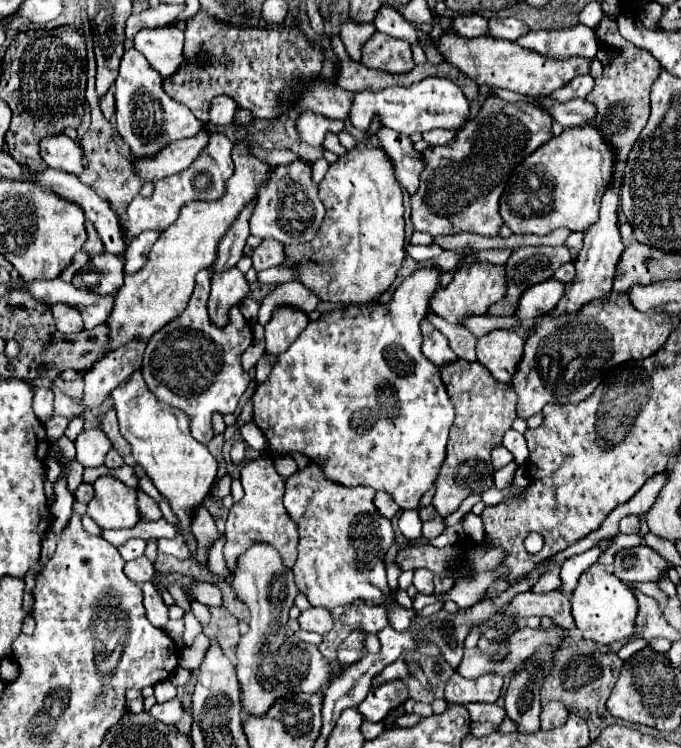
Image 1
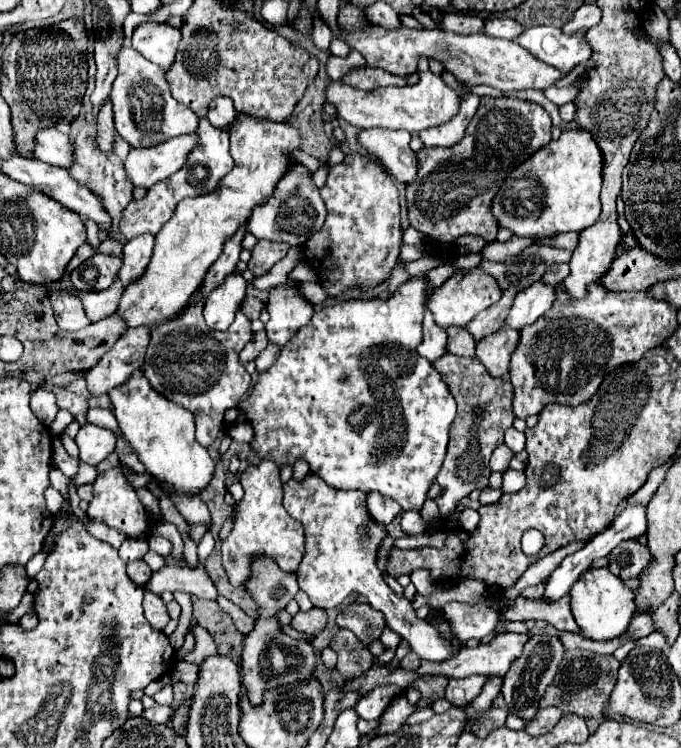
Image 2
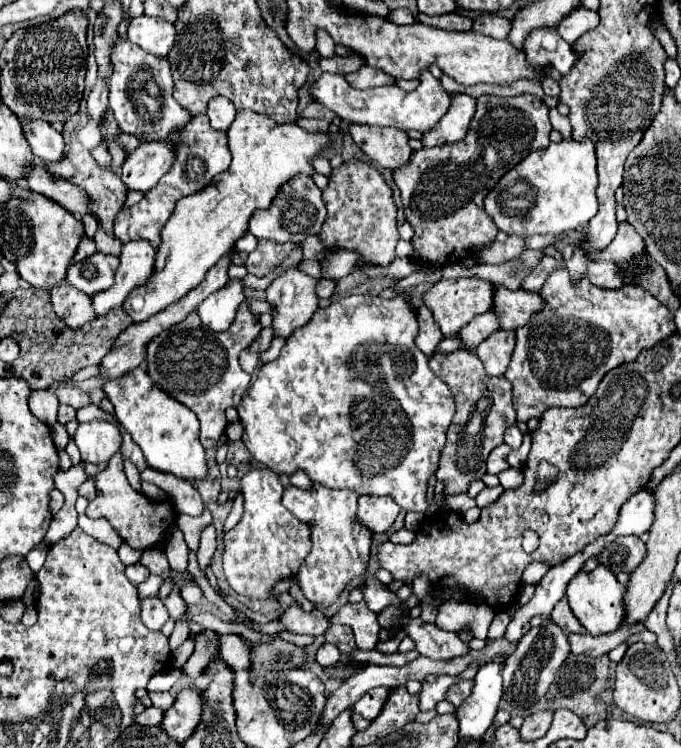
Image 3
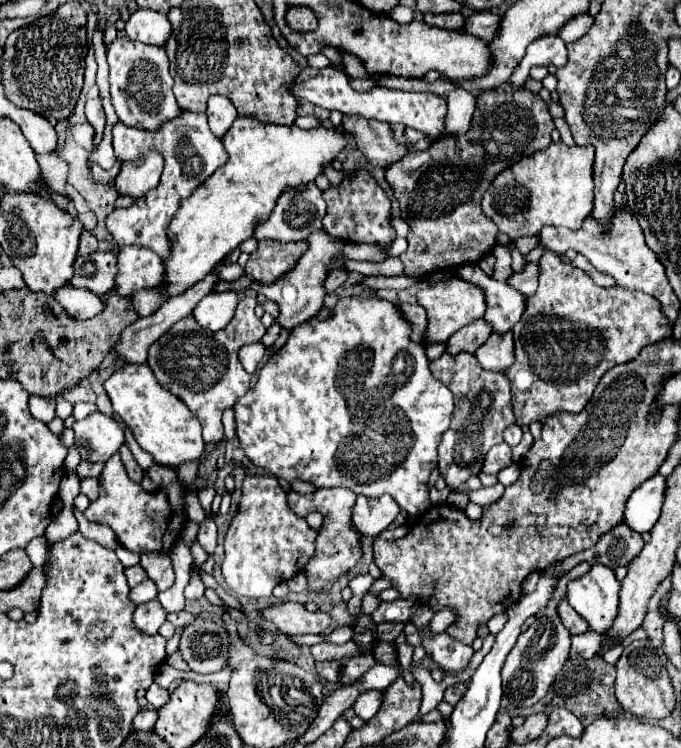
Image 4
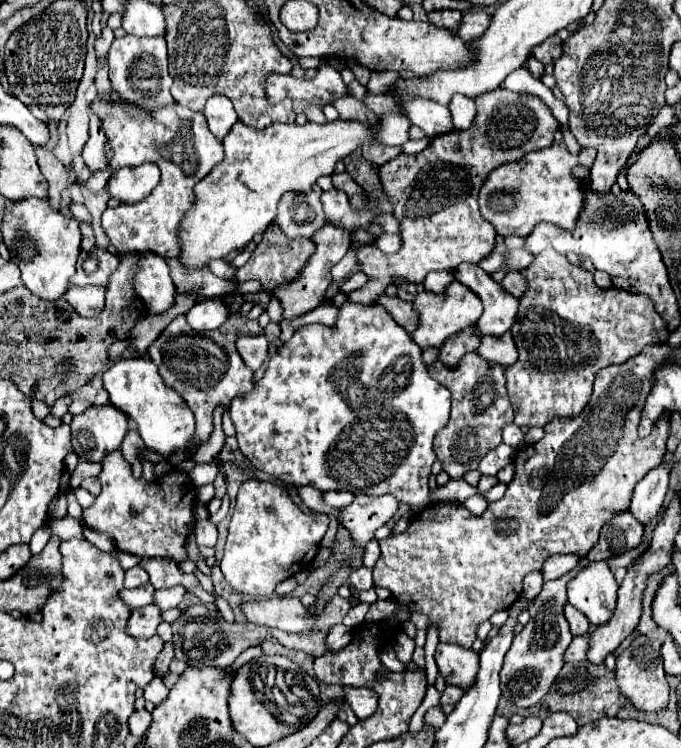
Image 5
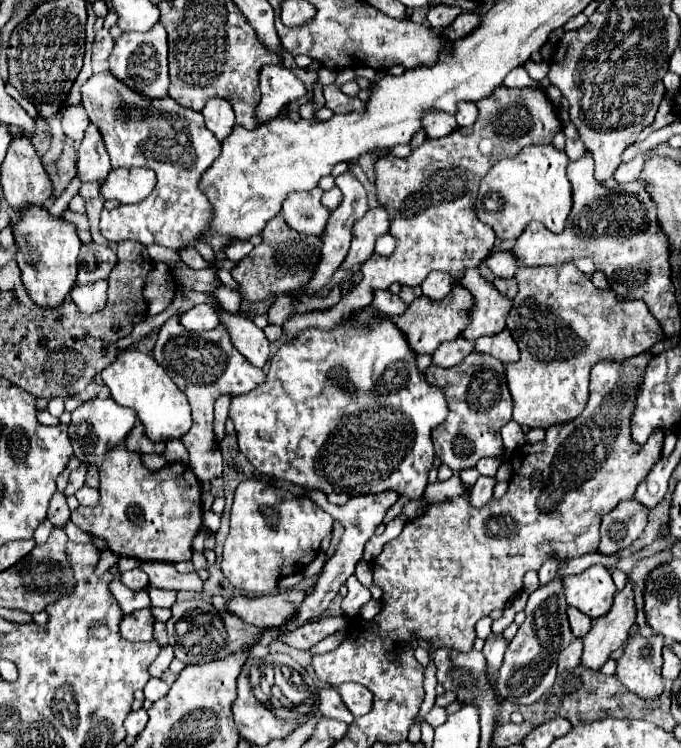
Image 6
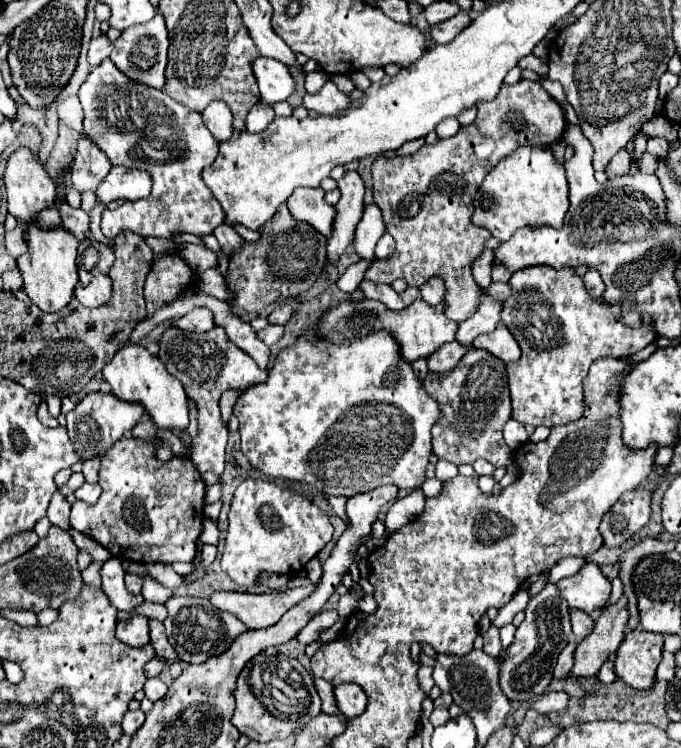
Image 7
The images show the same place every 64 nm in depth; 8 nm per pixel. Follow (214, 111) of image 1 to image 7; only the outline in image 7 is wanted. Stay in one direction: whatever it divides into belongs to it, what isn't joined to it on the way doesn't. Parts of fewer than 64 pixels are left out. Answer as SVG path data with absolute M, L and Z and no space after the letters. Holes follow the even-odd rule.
M214 100L206 106L206 110L202 112L202 118L204 118L204 124L206 128L212 132L212 136L220 142L228 140L232 136L232 112L228 110L228 104L226 102L220 102L220 100Z

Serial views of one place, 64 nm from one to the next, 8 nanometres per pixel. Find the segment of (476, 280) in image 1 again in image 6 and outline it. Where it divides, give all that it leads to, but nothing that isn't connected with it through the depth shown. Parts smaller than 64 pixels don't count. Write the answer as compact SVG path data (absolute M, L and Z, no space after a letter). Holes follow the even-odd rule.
M454 286L450 290L448 298L442 298L440 302L432 302L430 298L420 296L410 304L410 308L402 316L388 318L388 320L392 320L406 334L406 338L416 354L432 354L442 342L454 340L462 334L464 326L468 326L468 322L470 322L470 314L472 314L474 306L476 304L472 300L472 294L464 286ZM464 310L468 310L468 314L464 314Z

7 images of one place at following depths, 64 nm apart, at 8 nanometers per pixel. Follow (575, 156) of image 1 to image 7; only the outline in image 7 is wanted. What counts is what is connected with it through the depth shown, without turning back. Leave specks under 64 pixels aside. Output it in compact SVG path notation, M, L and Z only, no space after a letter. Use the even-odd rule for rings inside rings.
M520 146L520 150L502 158L484 178L474 198L472 222L484 226L494 238L506 242L522 226L552 226L558 228L568 212L568 182L564 162L556 160L548 146Z

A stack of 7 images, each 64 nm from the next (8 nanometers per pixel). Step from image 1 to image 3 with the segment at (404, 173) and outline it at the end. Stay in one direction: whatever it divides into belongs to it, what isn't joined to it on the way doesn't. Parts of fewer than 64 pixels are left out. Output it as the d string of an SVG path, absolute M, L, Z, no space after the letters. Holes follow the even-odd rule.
M354 124L350 126L350 136L362 152L392 172L400 170L400 166L406 166L406 162L412 158L408 134L404 130Z

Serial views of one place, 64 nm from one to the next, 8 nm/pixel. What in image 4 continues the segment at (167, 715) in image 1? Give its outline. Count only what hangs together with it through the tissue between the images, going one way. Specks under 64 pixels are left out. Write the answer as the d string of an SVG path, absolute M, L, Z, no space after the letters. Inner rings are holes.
M140 710L134 720L132 720L132 728L134 730L152 730L152 726L156 724L156 710Z

